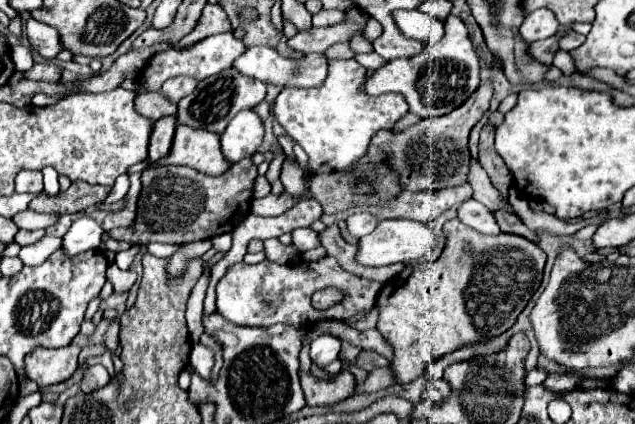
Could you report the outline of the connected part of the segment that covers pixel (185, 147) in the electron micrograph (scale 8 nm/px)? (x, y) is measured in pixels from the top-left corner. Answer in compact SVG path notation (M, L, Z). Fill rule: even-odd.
M182 124L176 126L170 154L156 162L150 162L148 168L158 168L164 164L192 166L206 176L220 176L230 166L220 152L220 136L216 136L214 132L200 132Z

